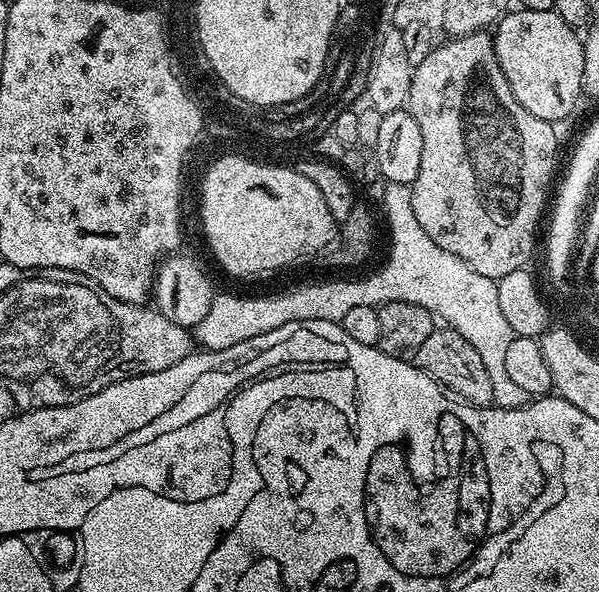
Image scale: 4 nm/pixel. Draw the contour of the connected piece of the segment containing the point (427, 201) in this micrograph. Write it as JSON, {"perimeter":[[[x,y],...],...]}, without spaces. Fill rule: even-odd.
{"perimeter":[[[479,32],[460,37],[449,37],[445,41],[441,41],[433,48],[430,56],[426,56],[426,60],[422,60],[422,64],[415,66],[412,71],[410,96],[406,109],[412,113],[414,120],[418,120],[418,128],[422,128],[423,142],[422,168],[418,170],[418,176],[412,181],[410,187],[412,207],[414,216],[418,216],[418,224],[422,224],[426,236],[430,236],[430,240],[434,240],[434,244],[438,244],[438,248],[446,248],[446,252],[466,260],[466,264],[470,268],[474,268],[474,272],[482,272],[482,276],[498,280],[510,272],[523,270],[529,265],[528,257],[531,256],[532,249],[536,246],[536,229],[540,226],[540,217],[543,214],[545,217],[546,207],[550,202],[548,189],[552,186],[552,177],[556,174],[556,161],[560,158],[560,138],[556,135],[557,127],[553,123],[532,115],[526,108],[522,108],[522,104],[518,104],[518,96],[514,96],[514,88],[510,84],[510,80],[506,80],[506,72],[502,72],[502,64],[498,64],[496,43],[491,33]],[[442,76],[448,76],[450,84],[454,84],[454,86],[462,86],[470,78],[470,102],[506,102],[506,106],[512,112],[510,114],[434,114],[442,108]]]}

